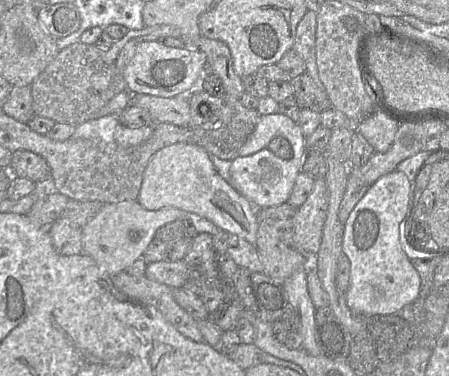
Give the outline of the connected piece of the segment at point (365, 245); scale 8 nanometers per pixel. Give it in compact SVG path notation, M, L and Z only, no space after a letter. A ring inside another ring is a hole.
M394 170L369 186L344 224L342 252L350 262L350 286L345 300L356 316L396 314L418 297L419 273L400 243L400 223L407 214L410 179Z

